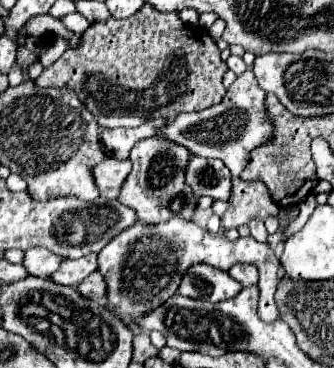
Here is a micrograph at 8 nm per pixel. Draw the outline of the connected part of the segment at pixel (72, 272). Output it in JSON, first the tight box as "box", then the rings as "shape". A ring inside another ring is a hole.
{"box":[52,254,98,288],"shape":[[[88,254],[88,256],[78,258],[78,260],[64,260],[62,266],[56,270],[52,280],[58,284],[76,288],[84,278],[88,278],[96,270],[98,270],[96,254]]]}

